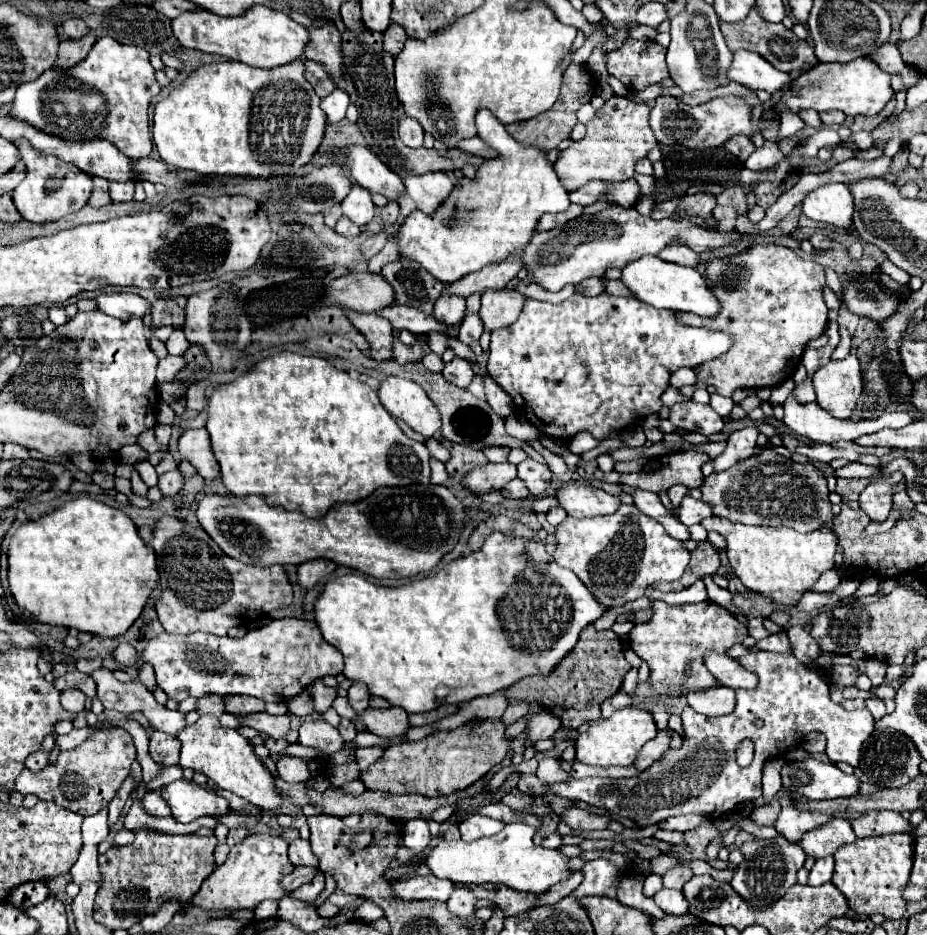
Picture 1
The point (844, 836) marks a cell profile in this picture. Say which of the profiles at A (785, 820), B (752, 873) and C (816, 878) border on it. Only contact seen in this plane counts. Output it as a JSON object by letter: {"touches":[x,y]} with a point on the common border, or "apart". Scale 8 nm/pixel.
{"A":{"touches":[815,828]},"B":{"touches":[802,849]},"C":{"touches":[824,857]}}

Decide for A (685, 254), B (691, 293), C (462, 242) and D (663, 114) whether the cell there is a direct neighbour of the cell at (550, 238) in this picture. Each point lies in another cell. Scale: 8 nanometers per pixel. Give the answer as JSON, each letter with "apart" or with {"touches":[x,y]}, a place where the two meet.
{"A":{"touches":[680,244]},"B":{"touches":[639,258]},"C":{"touches":[528,243]},"D":"apart"}

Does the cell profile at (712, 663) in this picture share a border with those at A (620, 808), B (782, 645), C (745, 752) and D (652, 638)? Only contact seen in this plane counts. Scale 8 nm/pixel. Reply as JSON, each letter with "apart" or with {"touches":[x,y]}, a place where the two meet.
{"A":{"touches":[752,672]},"B":"apart","C":"apart","D":{"touches":[706,665]}}

